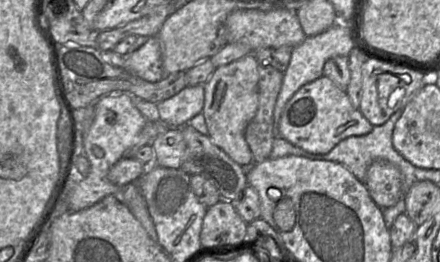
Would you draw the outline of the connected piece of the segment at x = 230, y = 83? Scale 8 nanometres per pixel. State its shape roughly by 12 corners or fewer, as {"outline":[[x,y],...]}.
{"outline":[[253,54],[204,84],[208,136],[240,166],[253,162],[245,129],[258,108]]}

